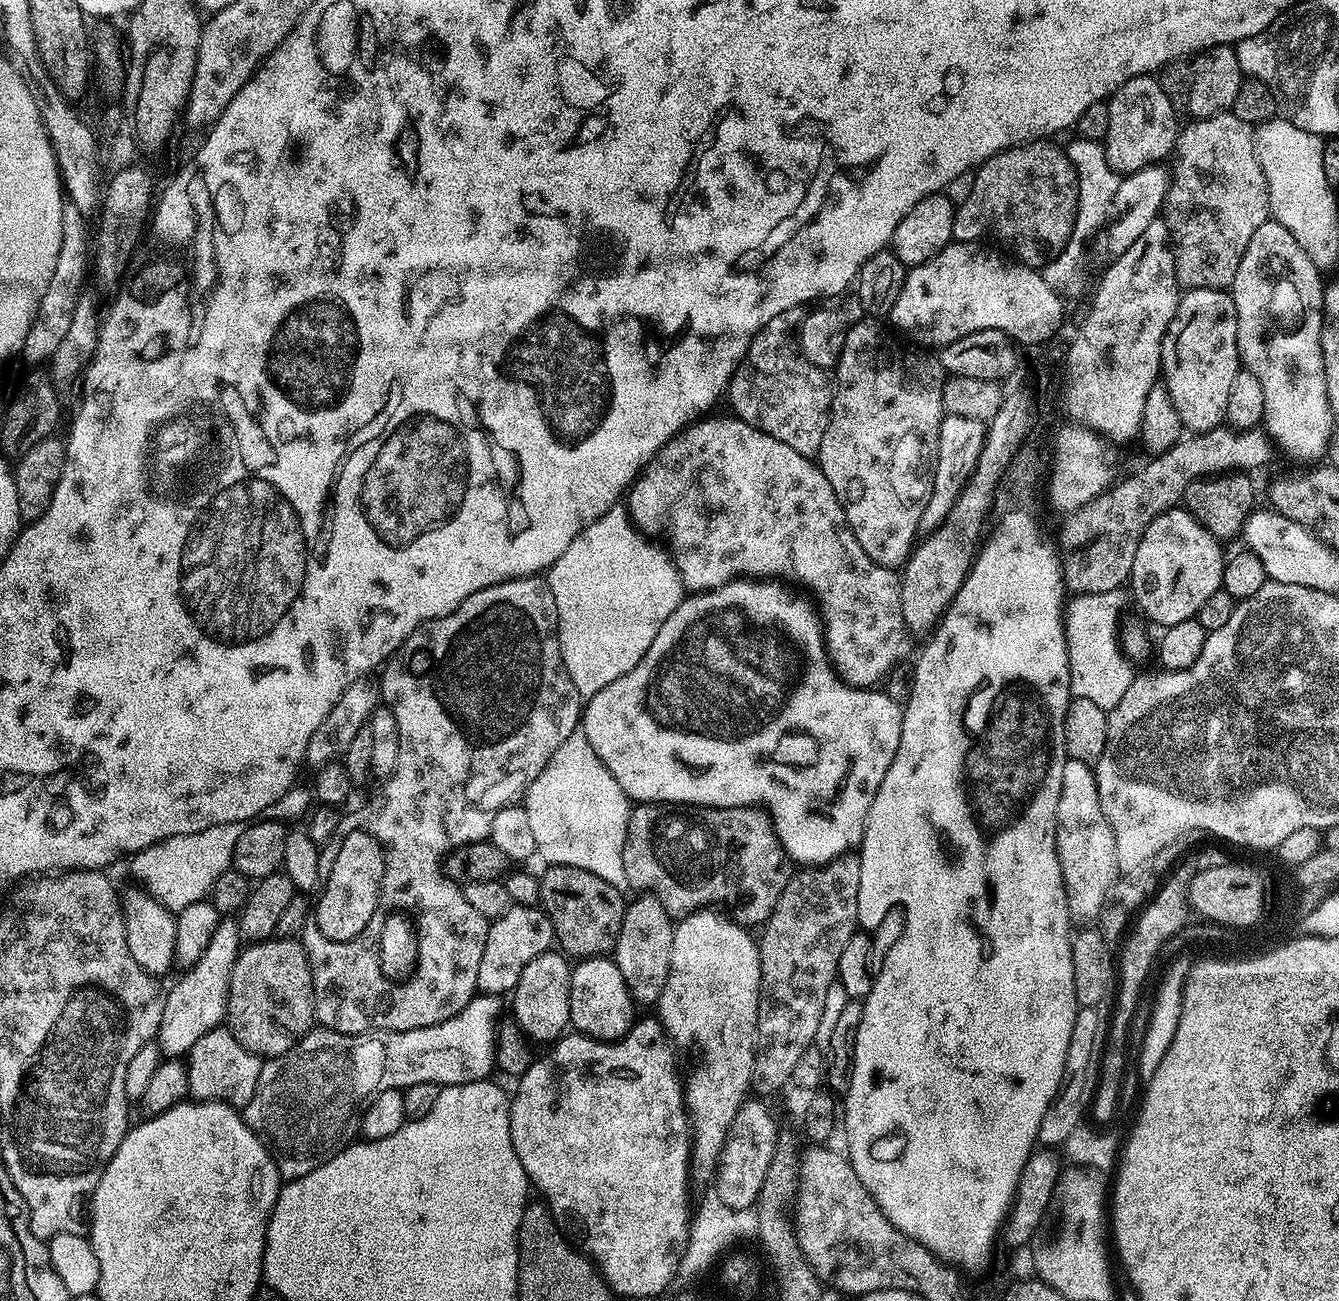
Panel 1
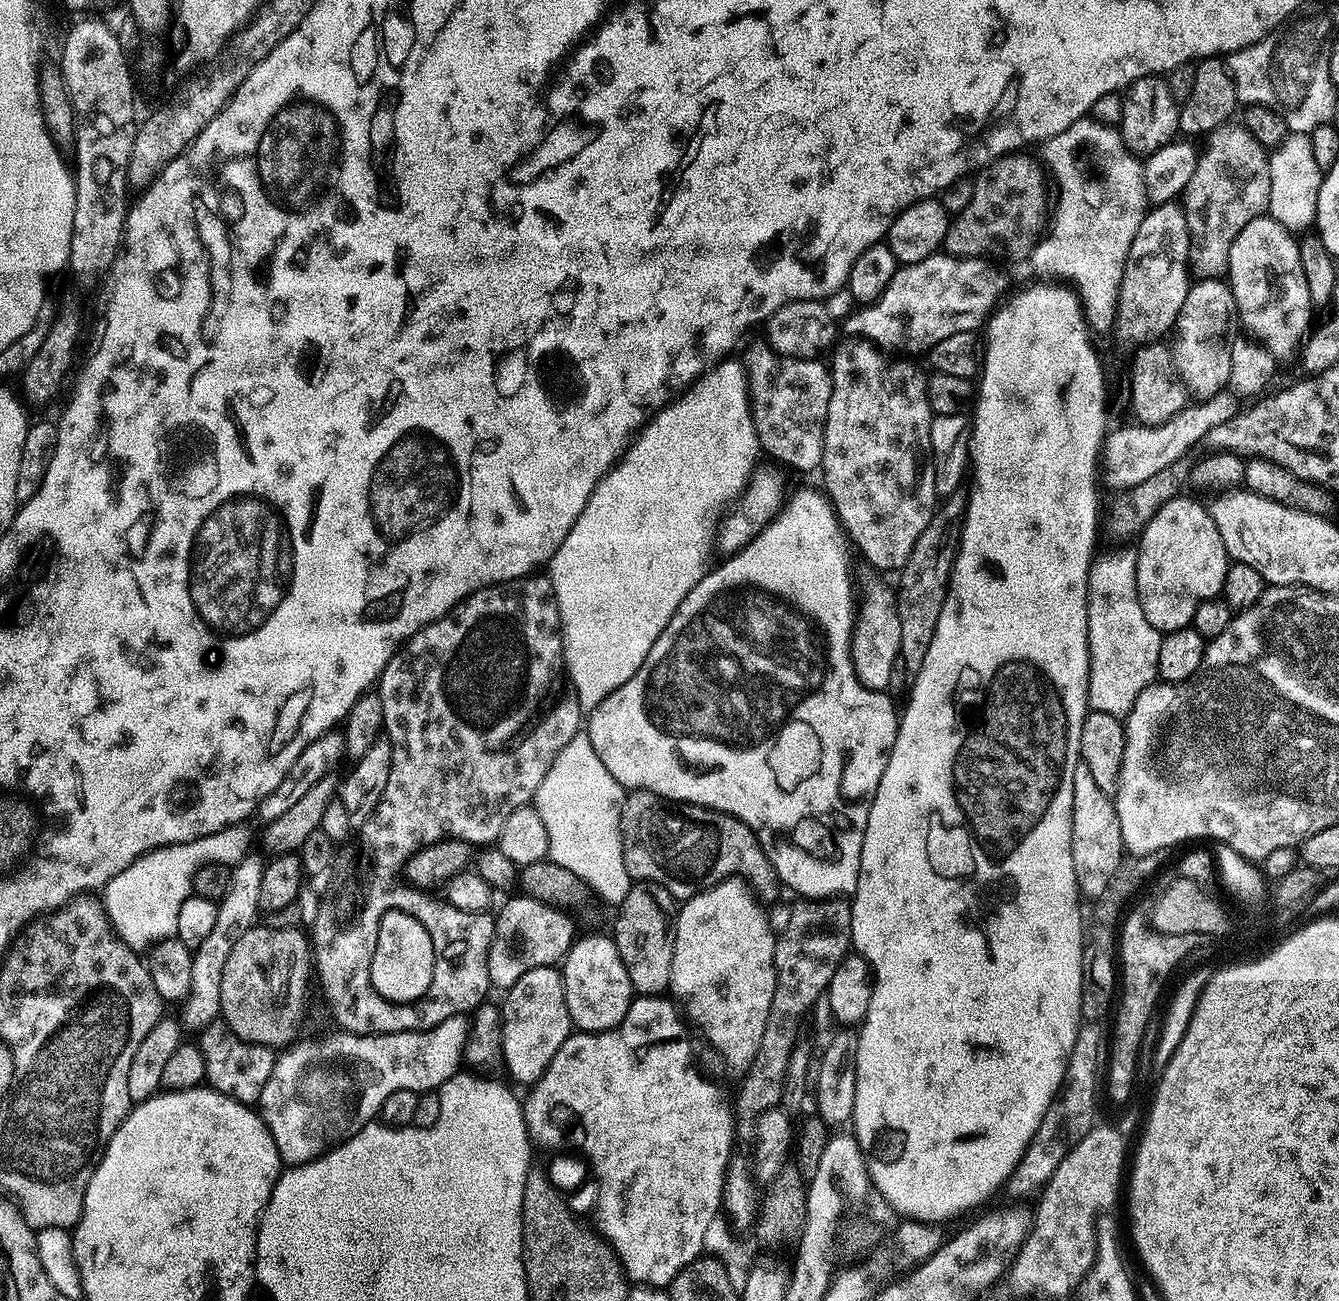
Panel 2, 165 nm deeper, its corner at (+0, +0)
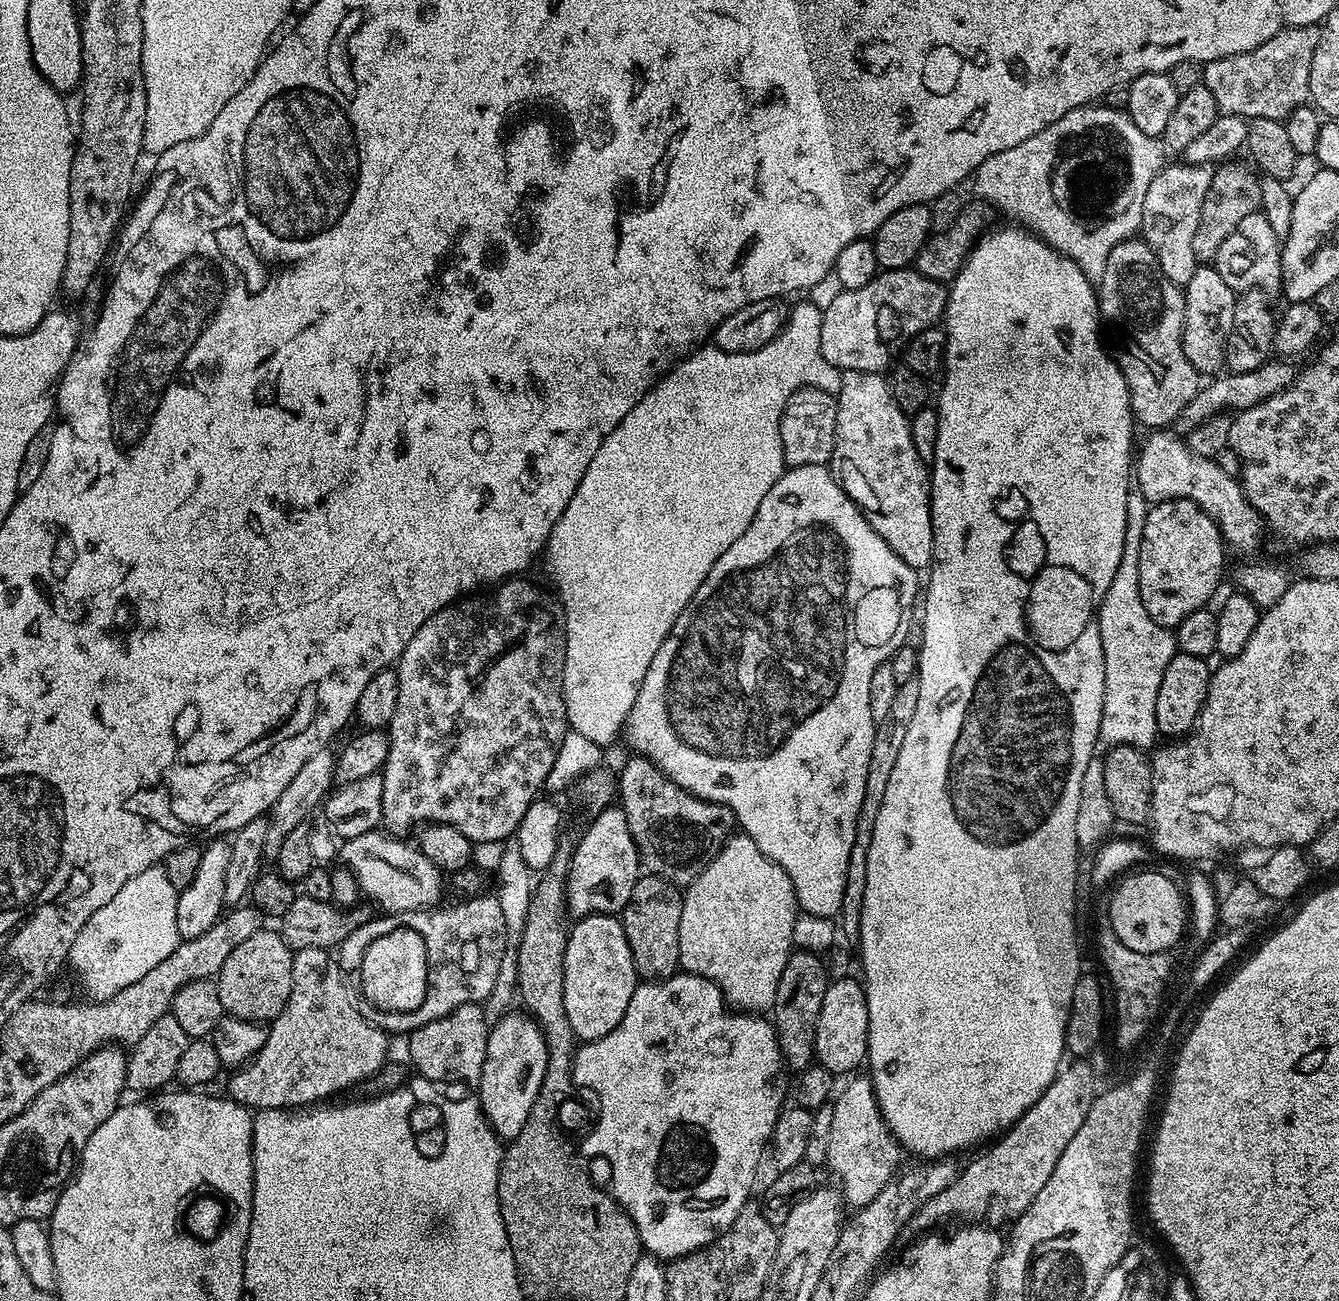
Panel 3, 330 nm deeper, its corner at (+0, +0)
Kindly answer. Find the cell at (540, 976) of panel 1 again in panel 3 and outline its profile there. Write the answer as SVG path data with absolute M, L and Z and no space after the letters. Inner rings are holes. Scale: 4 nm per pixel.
M509 1011L497 1019L501 1019L497 1024L495 1021L491 1025L485 1048L486 1062L478 1085L480 1108L504 1142L511 1142L522 1134L530 1110L541 1099L540 1087L548 1072L548 1051L542 1030L527 1011L519 1011Z

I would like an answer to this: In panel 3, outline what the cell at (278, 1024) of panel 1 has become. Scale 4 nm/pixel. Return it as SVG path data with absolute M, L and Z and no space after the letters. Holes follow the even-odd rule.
M261 930L250 934L230 958L226 958L215 977L218 998L222 998L225 1013L240 1020L271 1022L286 1006L292 989L293 949L289 948L279 931Z

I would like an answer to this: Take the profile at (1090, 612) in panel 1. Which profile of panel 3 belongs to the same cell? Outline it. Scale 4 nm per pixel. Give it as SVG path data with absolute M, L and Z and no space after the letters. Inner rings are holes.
M1129 491L1126 498L1126 542L1122 550L1122 562L1118 562L1118 570L1114 570L1114 579L1110 586L1103 589L1098 612L1106 670L1100 740L1108 746L1129 744L1141 750L1151 749L1157 743L1158 686L1162 686L1162 674L1166 674L1170 658L1174 658L1178 651L1175 635L1154 622L1154 618L1146 614L1146 606L1142 606L1142 590L1138 586L1138 562L1142 530L1146 530L1149 507L1147 498L1141 492Z

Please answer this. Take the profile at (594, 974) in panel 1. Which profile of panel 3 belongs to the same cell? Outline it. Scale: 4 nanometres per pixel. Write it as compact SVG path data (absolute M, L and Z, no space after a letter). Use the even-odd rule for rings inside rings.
M585 916L571 925L564 959L564 1005L577 1041L597 1040L626 1014L630 998L638 983L630 942L626 942L624 925L616 916Z

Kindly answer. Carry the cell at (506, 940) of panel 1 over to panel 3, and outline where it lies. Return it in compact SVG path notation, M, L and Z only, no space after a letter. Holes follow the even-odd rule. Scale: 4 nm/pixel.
M609 806L604 808L601 812L595 813L591 817L592 825L584 832L584 837L579 837L576 849L572 855L572 861L570 862L570 870L568 871L568 881L566 881L566 894L568 895L568 907L569 913L573 912L573 917L583 918L585 916L616 916L617 914L623 913L624 907L630 902L630 894L634 894L634 886L640 881L642 875L642 865L640 862L640 855L636 849L636 843L634 838L630 834L630 826L626 822L626 814L623 808L619 806Z

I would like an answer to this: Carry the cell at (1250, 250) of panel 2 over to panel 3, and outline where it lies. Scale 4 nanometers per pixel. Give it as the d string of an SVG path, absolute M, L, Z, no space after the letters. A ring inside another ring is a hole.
M1263 211L1246 214L1246 218L1242 218L1242 222L1234 226L1234 230L1230 230L1226 242L1222 242L1214 267L1218 270L1218 274L1222 274L1222 282L1226 282L1226 286L1230 286L1237 294L1247 292L1249 288L1258 288L1268 294L1279 293L1282 274L1281 247L1281 237L1274 230L1274 226L1270 226Z

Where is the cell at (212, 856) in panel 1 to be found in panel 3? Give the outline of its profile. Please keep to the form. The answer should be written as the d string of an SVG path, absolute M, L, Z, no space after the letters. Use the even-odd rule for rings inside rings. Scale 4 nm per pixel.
M163 867L142 870L102 906L90 914L90 922L78 930L78 938L70 946L67 963L72 964L80 984L89 992L93 1001L109 1000L126 986L134 986L162 958L170 958L180 945L176 921L176 897L178 889L166 878Z

